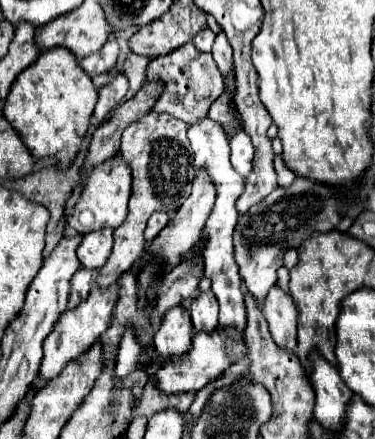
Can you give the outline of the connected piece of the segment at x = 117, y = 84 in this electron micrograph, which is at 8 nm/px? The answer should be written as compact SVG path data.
M112 68L110 72L114 78L108 84L104 84L102 88L98 88L98 104L94 110L94 118L100 122L106 120L106 116L122 102L124 94L128 90L128 78L116 68Z

